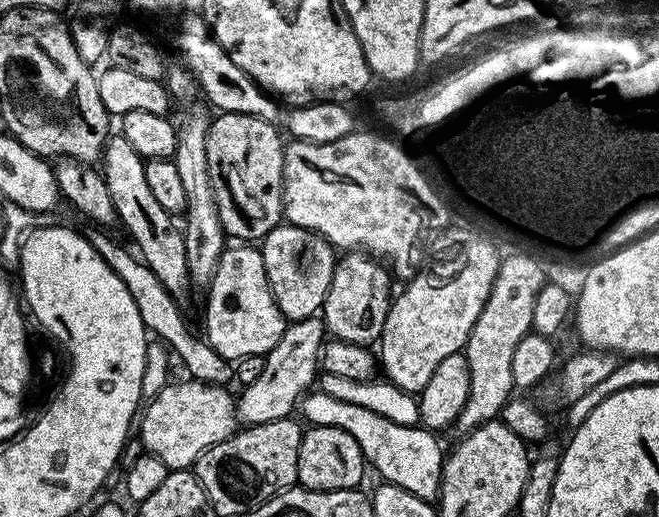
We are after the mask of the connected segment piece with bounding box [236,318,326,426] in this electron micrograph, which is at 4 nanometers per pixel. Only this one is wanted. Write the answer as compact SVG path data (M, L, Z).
M309 318L307 320L293 320L285 327L282 338L264 357L265 366L262 374L255 379L252 385L246 385L242 388L241 396L236 400L236 415L245 425L265 424L275 420L283 420L291 417L297 411L302 397L313 387L318 373L318 357L321 355L321 348L326 343L326 329L323 319Z

